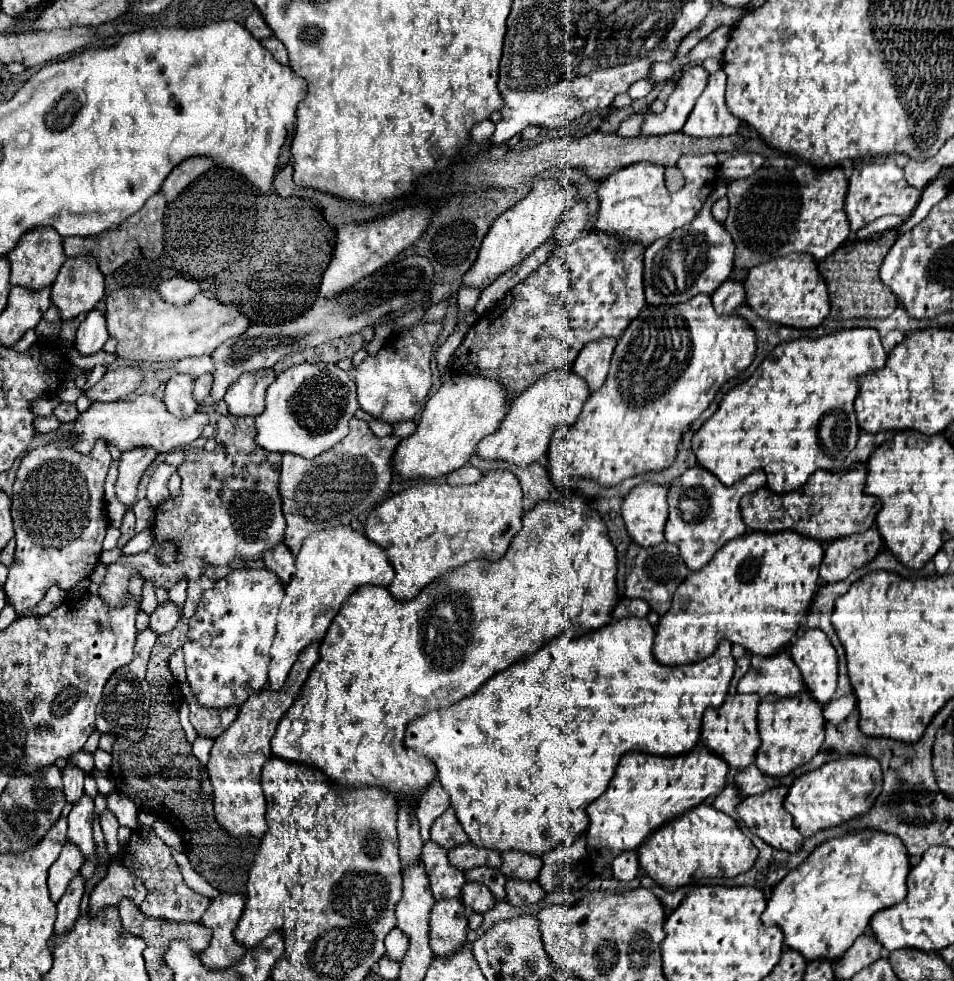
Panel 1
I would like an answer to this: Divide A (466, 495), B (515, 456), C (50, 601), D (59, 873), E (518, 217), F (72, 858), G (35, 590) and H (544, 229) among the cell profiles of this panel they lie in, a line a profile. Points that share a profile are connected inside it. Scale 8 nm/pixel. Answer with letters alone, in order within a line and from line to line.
A
B
C
D F
E H
G

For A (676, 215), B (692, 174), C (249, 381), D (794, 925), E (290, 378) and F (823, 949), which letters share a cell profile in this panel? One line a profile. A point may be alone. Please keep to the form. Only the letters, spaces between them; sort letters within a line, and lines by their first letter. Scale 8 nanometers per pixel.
A B
C
D F
E

